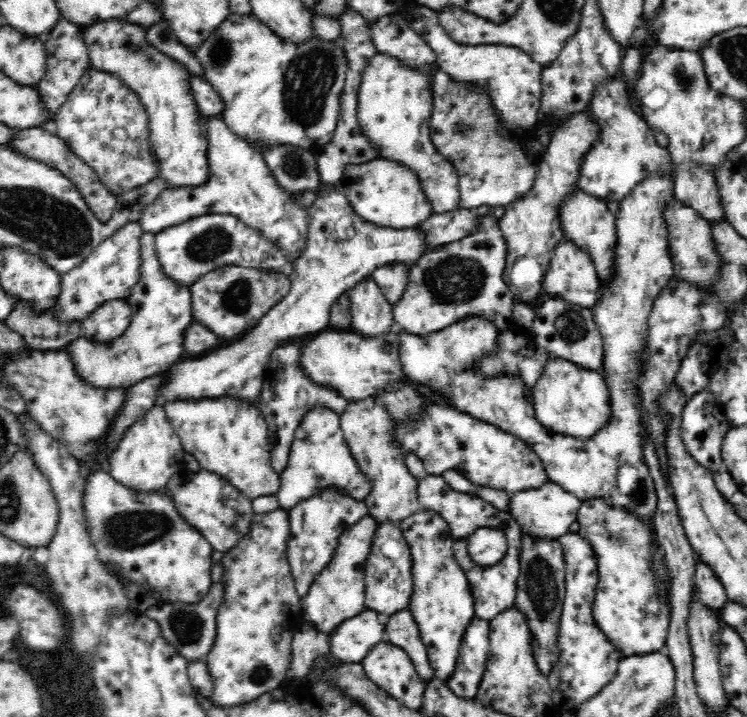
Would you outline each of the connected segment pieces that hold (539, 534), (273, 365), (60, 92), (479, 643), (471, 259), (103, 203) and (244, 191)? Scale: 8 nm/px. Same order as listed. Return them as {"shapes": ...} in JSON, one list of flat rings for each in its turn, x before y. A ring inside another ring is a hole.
{"shapes":[[[548,481,536,489,514,492,510,494,510,517,521,526,523,532,541,541,542,538,559,539,562,535,570,533,570,526,577,521,577,512,582,501,570,491,565,491,560,485]],[[305,339,289,341,272,351,270,363,266,368,263,389,258,400,258,407,265,416,266,424,269,427,271,465,278,474,287,465,295,430,299,427,299,422,308,410,314,409,314,406,326,406,326,409,333,410,340,416,349,405,342,394,338,393,338,390,310,381,305,370,299,366,302,358,302,341]],[[62,19,44,40,47,50,47,69,36,87,41,94,42,102,45,103,46,116,54,116,60,104,63,105,66,102,70,91,79,83,84,72,90,68,83,32,84,28]],[[475,616,463,634,455,670,445,681,458,697,470,699,478,692,489,658,489,642,489,621]],[[493,213,484,216,478,215,478,220,477,230,472,235,466,236,456,242,450,242,450,244,440,245,436,251,425,253,418,261,409,265,406,291,400,301,392,303,393,317,396,326,405,330,406,333,417,334,417,336,424,336,424,334,437,332,438,330,445,329,447,326,453,325,458,320,473,317,482,317,492,322,499,332,511,330,515,327,515,320,512,316,514,306,513,291,509,289,506,285,505,278,502,277,505,274,505,266,507,264,507,245,503,233,501,232,500,220,494,216]],[[40,126,16,131,7,146,26,156,26,158,36,159,36,161,42,163,46,162,46,165,52,167,52,169,60,171,64,177,68,177,76,185,76,189,80,191,82,199,90,206,90,211,92,211,94,217,98,218,99,222,108,223,110,221,115,206,118,204,117,196,98,179,98,175,88,165,84,164,84,161,74,156,70,147,62,138,56,136,52,130,44,129]],[[210,116,210,168,207,181,198,188,184,190,164,190,152,200,144,210,137,223,141,224,143,233,155,236,164,231,187,222,190,219,207,214,230,214,238,217,243,225,257,229,268,239,290,255,290,262,299,258,303,252,308,235,309,220,305,206,293,202,293,194,278,185,270,173,262,154,258,153,249,142,238,137,226,126,220,117]]]}

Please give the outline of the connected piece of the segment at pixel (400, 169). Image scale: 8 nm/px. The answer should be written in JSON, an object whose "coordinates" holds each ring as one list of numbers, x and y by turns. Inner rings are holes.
{"coordinates":[[376,158,362,164,348,164,342,172,338,185,353,207,354,213,362,217,365,222,378,227,394,227,394,230,418,228,433,214,432,205,426,199,414,170,408,169,406,165,394,159]]}

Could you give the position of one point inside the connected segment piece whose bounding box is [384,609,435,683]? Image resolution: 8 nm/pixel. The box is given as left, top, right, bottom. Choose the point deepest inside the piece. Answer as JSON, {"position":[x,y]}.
{"position":[400,630]}

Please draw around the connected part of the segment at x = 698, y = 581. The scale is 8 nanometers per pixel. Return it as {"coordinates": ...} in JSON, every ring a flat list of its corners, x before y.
{"coordinates":[[694,550,694,576,695,596,699,598,699,602,703,602,710,609,718,611,726,602,728,602,727,592,723,588,723,584,719,578,715,576,713,570,701,562,697,552]]}

